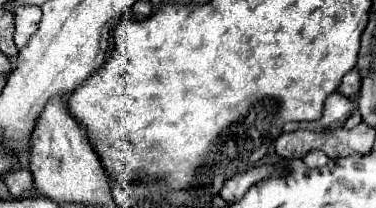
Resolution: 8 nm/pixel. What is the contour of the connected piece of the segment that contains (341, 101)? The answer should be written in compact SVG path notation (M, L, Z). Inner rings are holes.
M333 93L327 97L327 105L325 105L325 111L323 111L323 117L319 121L301 121L301 123L285 123L283 127L283 133L293 133L297 129L309 129L309 131L315 131L315 133L321 133L321 131L333 131L333 129L339 129L343 127L343 123L349 119L353 111L353 103L349 97L345 95L339 95L339 93Z

